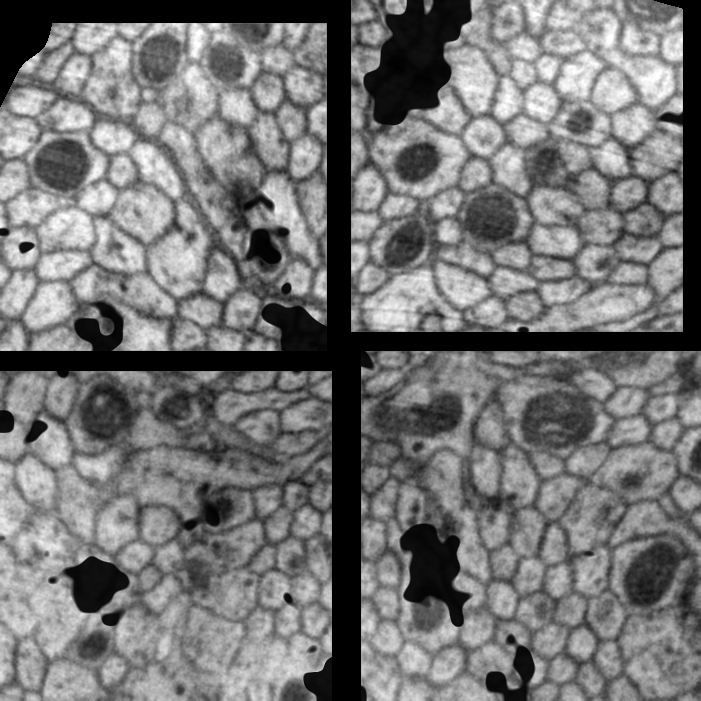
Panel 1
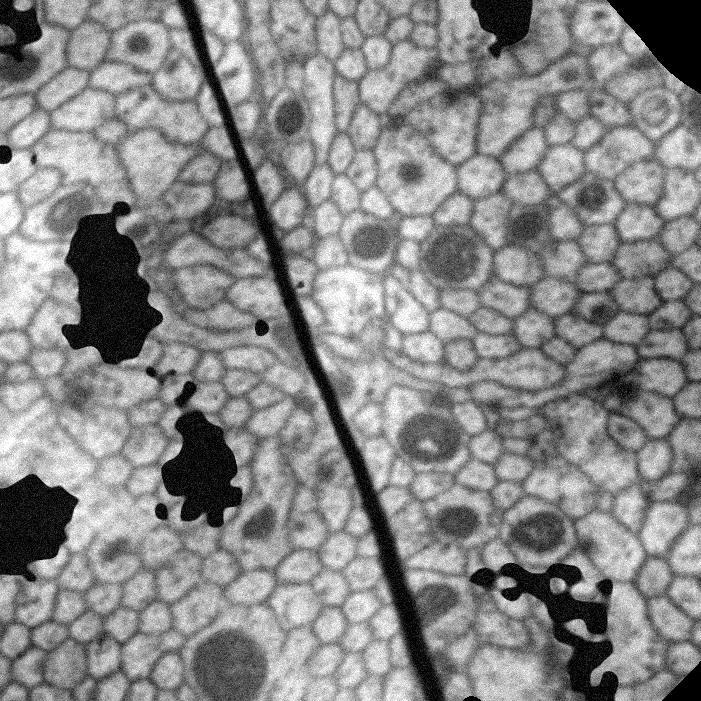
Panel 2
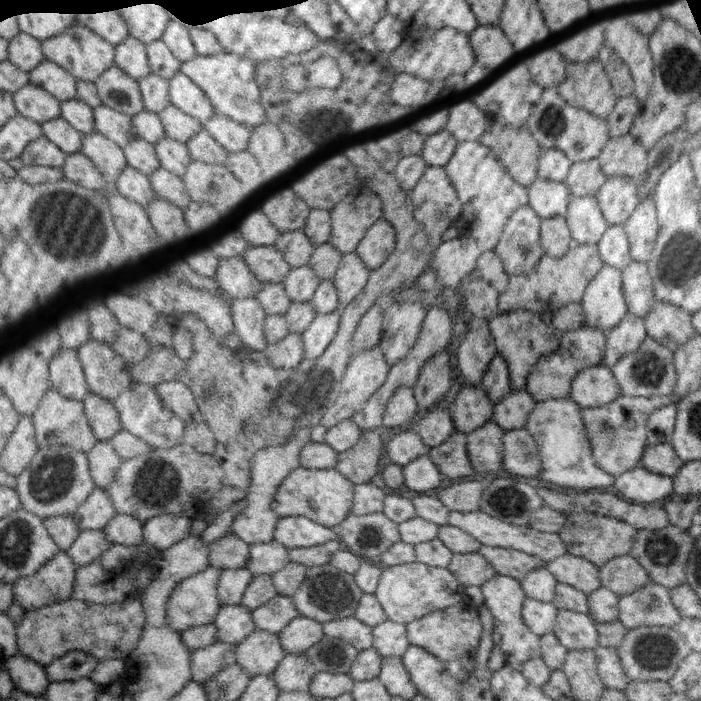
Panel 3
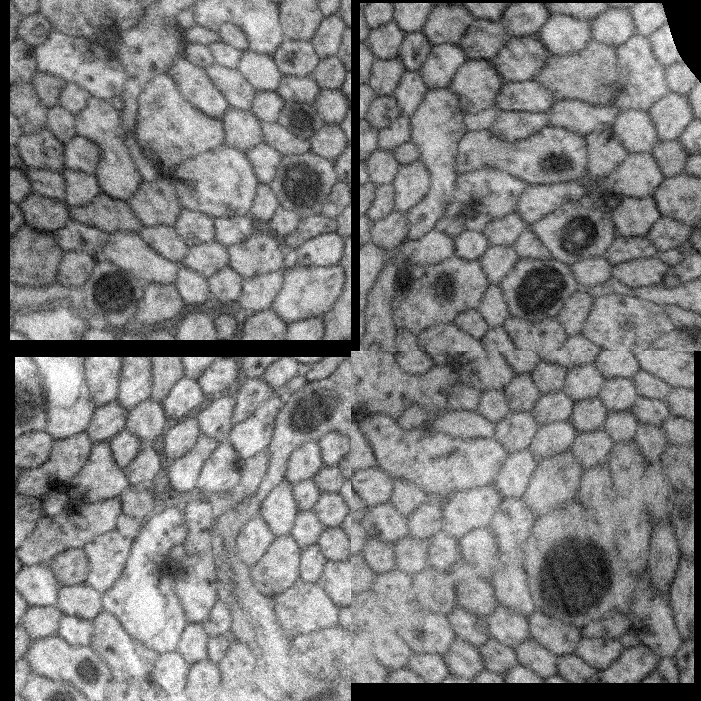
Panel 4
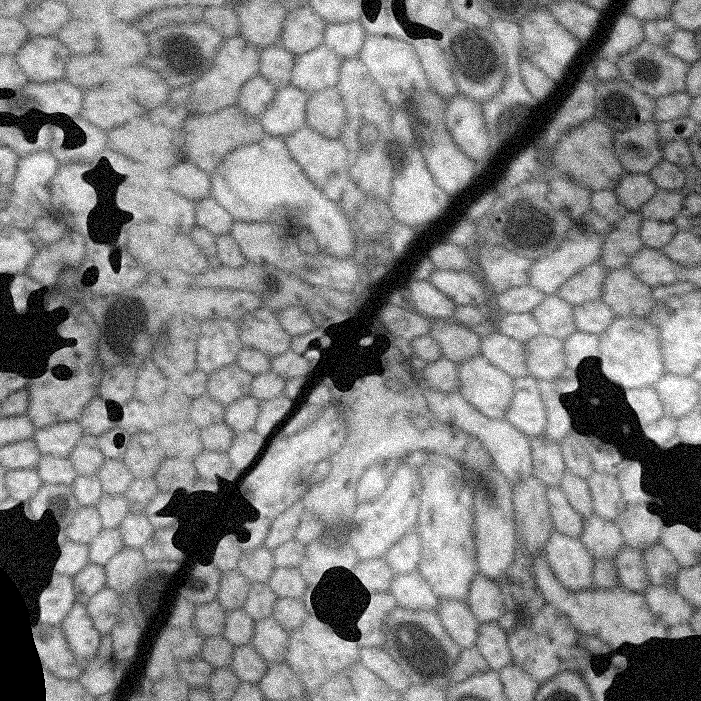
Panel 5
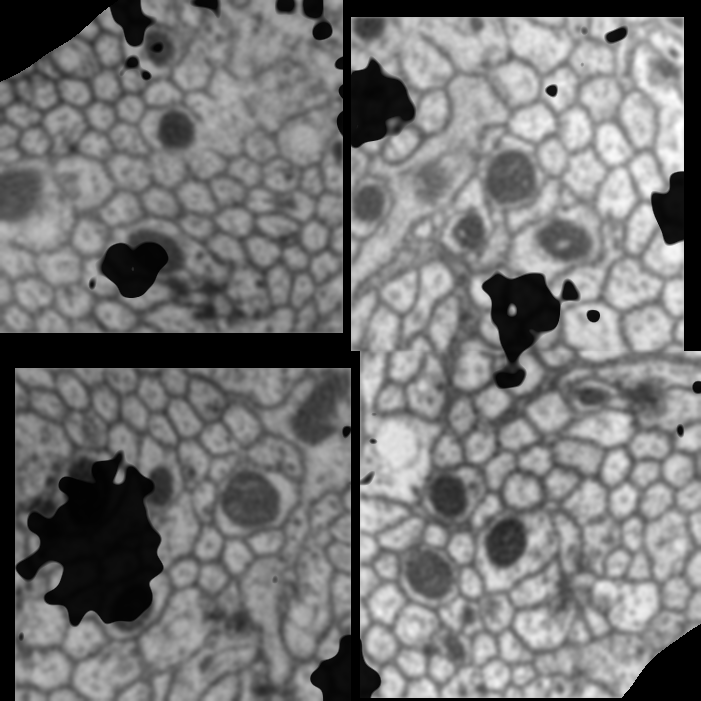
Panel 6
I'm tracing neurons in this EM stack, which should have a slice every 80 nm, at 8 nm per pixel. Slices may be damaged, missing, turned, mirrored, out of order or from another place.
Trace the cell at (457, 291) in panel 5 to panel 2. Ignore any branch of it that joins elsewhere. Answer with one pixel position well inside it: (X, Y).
(290, 209)

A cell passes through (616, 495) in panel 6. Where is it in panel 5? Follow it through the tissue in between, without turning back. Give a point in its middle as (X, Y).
(688, 250)

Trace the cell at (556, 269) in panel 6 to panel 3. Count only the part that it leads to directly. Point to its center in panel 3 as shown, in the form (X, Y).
(521, 339)

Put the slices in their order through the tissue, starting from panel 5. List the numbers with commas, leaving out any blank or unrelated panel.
5, 4, 3, 2, 1, 6

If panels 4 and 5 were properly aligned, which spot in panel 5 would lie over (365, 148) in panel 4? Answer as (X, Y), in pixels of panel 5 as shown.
(631, 529)

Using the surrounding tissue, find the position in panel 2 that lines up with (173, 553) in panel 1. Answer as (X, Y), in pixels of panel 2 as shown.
(54, 363)

